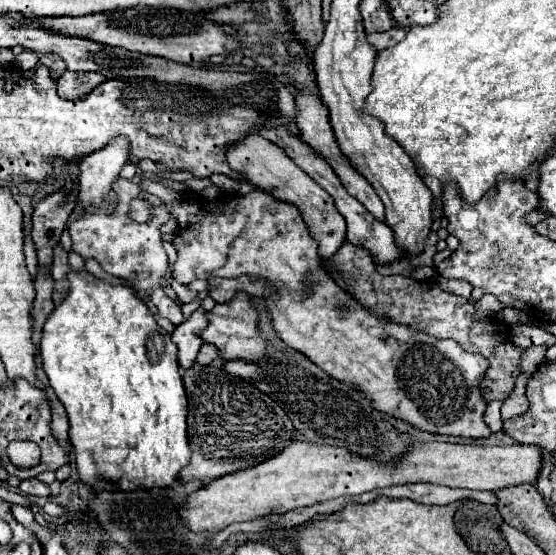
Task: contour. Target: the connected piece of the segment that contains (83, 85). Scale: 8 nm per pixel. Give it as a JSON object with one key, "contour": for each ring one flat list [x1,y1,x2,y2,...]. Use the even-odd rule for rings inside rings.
{"contour":[[67,70,57,80,57,92,65,100,81,100,85,94,93,92,105,80,107,78,97,72,71,72,71,70]]}

